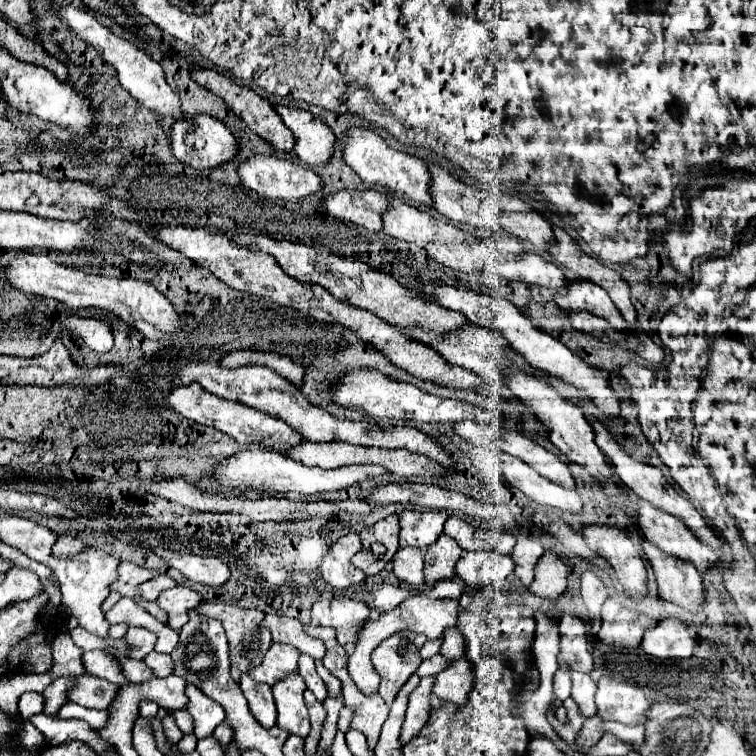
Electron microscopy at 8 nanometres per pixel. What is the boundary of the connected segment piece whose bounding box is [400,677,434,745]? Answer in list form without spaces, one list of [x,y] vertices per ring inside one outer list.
[[[422,677],[418,687],[412,691],[410,701],[408,701],[408,711],[406,711],[406,719],[402,725],[402,733],[400,733],[400,743],[408,743],[410,739],[414,739],[420,729],[426,725],[428,721],[428,711],[430,711],[430,691],[432,691],[432,677]]]

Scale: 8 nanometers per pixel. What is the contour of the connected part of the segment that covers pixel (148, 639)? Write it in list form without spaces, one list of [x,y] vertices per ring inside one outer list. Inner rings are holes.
[[[130,627],[124,639],[130,645],[130,659],[136,661],[142,661],[154,649],[156,643],[156,635],[142,627]]]

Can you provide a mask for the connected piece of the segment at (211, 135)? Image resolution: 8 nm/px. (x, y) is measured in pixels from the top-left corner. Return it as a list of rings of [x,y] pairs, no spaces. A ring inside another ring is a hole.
[[[194,115],[194,117],[184,117],[184,119],[178,119],[170,125],[170,131],[168,131],[168,139],[170,139],[170,145],[172,145],[172,153],[176,159],[192,165],[194,169],[210,169],[210,167],[218,167],[222,165],[224,161],[232,159],[234,153],[236,153],[236,139],[232,137],[232,133],[228,131],[228,127],[220,121],[216,121],[214,117],[210,115]],[[202,139],[204,141],[204,147],[196,147],[194,143]]]

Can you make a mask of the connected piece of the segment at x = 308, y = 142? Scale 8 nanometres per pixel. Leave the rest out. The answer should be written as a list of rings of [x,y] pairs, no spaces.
[[[274,105],[274,109],[296,139],[294,153],[306,163],[324,165],[332,155],[334,133],[318,117],[304,109],[282,105]]]

